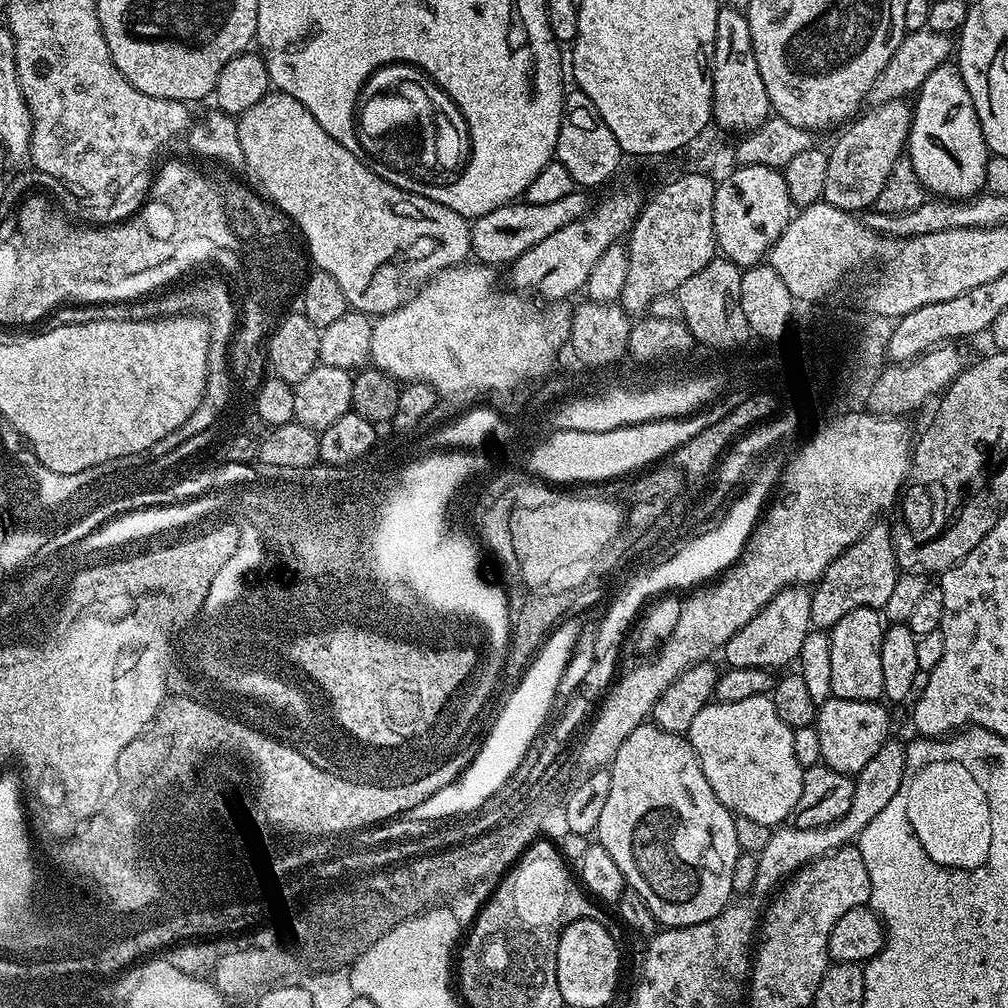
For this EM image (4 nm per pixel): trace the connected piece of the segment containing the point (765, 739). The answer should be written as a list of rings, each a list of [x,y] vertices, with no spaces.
[[[771,695],[742,702],[709,702],[690,722],[686,739],[696,752],[706,782],[728,811],[769,826],[780,826],[793,815],[802,794],[804,769],[794,758],[792,729],[778,718]]]

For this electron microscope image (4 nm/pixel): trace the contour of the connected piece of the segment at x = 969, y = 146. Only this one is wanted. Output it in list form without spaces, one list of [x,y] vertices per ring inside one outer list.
[[[955,63],[938,66],[915,93],[906,154],[921,186],[933,197],[962,201],[985,187],[988,143],[984,141],[974,102],[970,102],[970,90],[966,90],[966,82]]]

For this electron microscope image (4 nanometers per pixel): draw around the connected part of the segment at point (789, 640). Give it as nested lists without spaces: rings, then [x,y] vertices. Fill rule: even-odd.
[[[797,586],[787,588],[770,602],[730,642],[726,642],[722,649],[722,656],[728,659],[728,668],[766,668],[777,670],[776,668],[787,669],[788,663],[795,661],[802,650],[802,642],[806,642],[806,634],[813,631],[812,619],[810,618],[810,602],[812,593],[807,587]]]

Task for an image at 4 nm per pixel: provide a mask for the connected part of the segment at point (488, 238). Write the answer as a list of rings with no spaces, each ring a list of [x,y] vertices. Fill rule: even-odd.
[[[574,190],[558,202],[546,202],[546,206],[513,202],[498,206],[498,210],[490,210],[490,214],[475,217],[470,224],[471,255],[479,263],[489,266],[511,265],[513,260],[526,254],[530,246],[538,246],[538,242],[550,238],[550,234],[556,233],[557,230],[562,230],[562,226],[570,226],[576,220],[588,215],[590,211],[588,196],[587,191]]]

